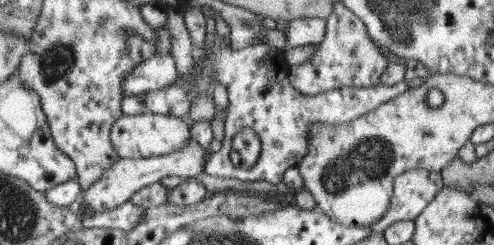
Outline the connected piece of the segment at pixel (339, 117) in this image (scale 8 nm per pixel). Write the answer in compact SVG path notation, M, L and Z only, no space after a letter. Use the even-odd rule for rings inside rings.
M215 34L214 44L210 48L211 53L207 54L206 50L206 44L204 44L202 55L195 55L195 64L193 64L193 67L195 67L197 84L187 82L187 80L178 73L177 82L171 84L171 86L167 86L167 88L133 96L125 96L121 110L123 110L123 115L127 116L153 113L186 118L193 100L195 100L200 92L208 91L209 89L213 90L217 81L225 85L229 99L229 106L226 110L226 120L224 123L225 137L219 151L209 153L204 170L209 176L215 176L215 178L237 178L237 180L242 180L243 182L259 182L259 180L265 180L265 182L270 182L271 184L278 184L283 180L283 175L287 168L297 166L300 160L309 152L308 130L311 129L313 123L341 125L353 121L353 119L362 117L369 111L383 105L384 102L399 97L400 94L403 94L409 88L407 86L407 81L403 80L393 86L387 86L387 84L379 82L373 87L341 87L340 89L333 89L315 96L309 96L301 94L301 91L298 91L296 87L292 85L288 74L289 66L279 60L279 52L277 52L275 48L271 48L269 44L258 43L249 45L241 50L233 50L230 44L230 38L224 39L218 34ZM243 128L253 129L261 144L259 159L257 159L257 163L255 163L251 169L235 168L229 156L233 140Z

